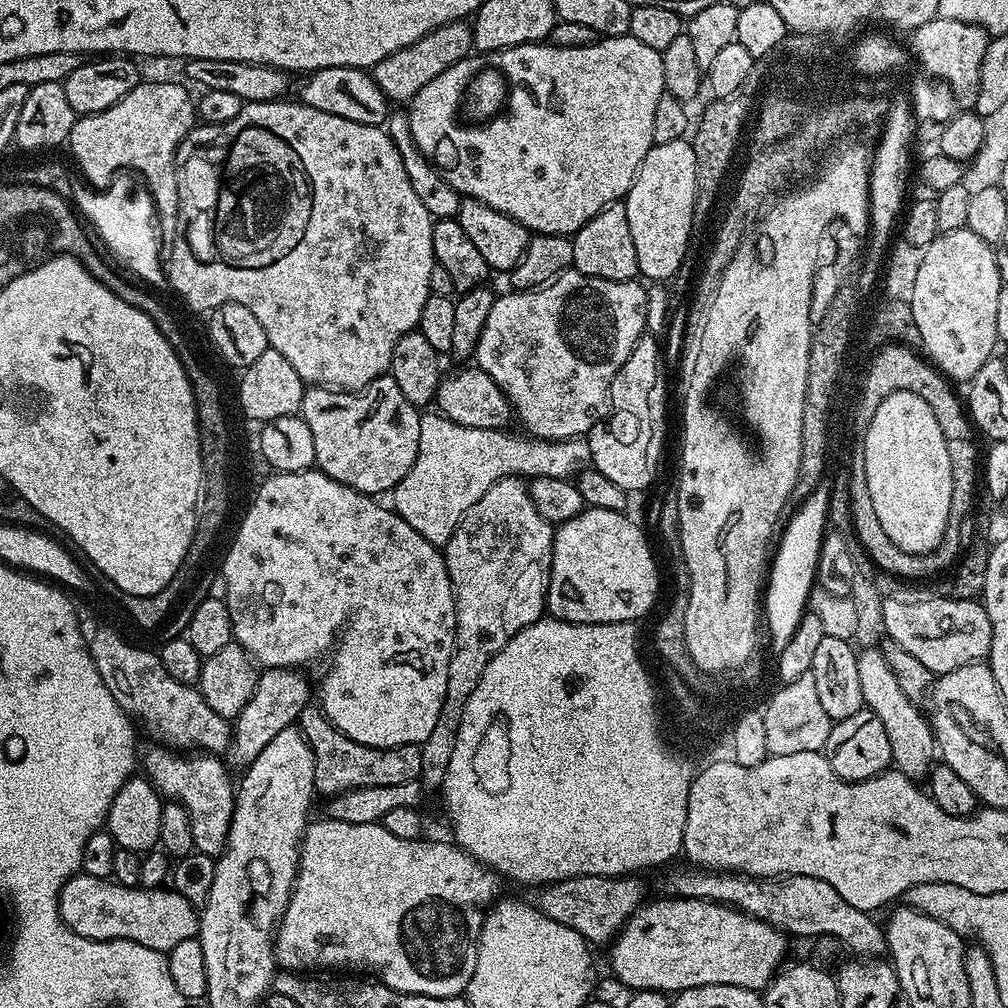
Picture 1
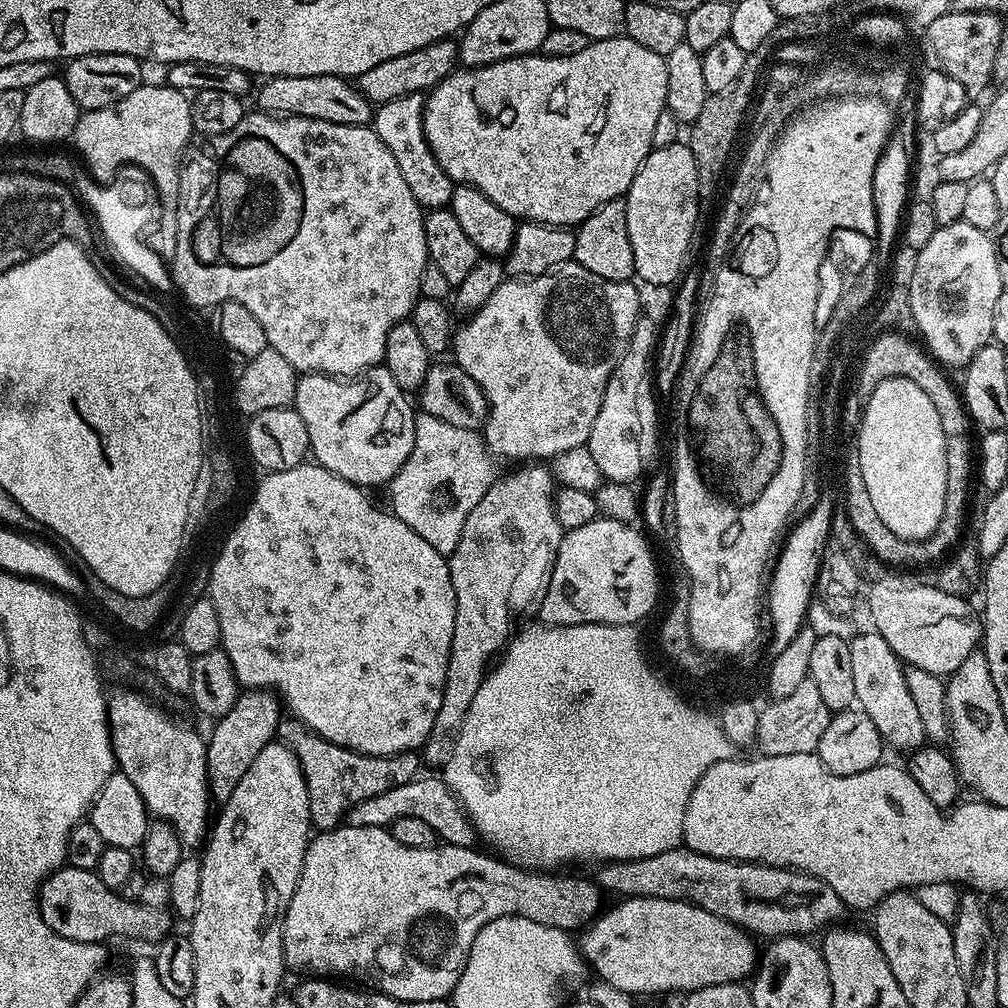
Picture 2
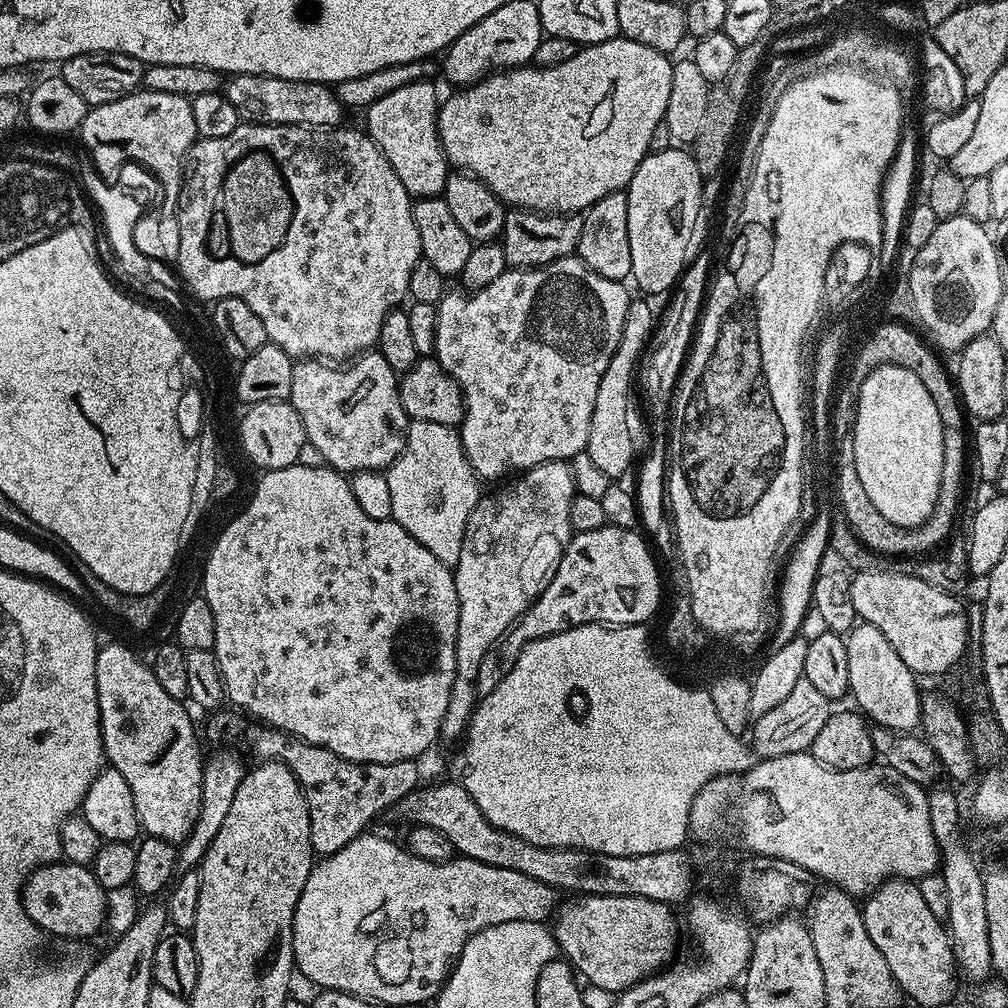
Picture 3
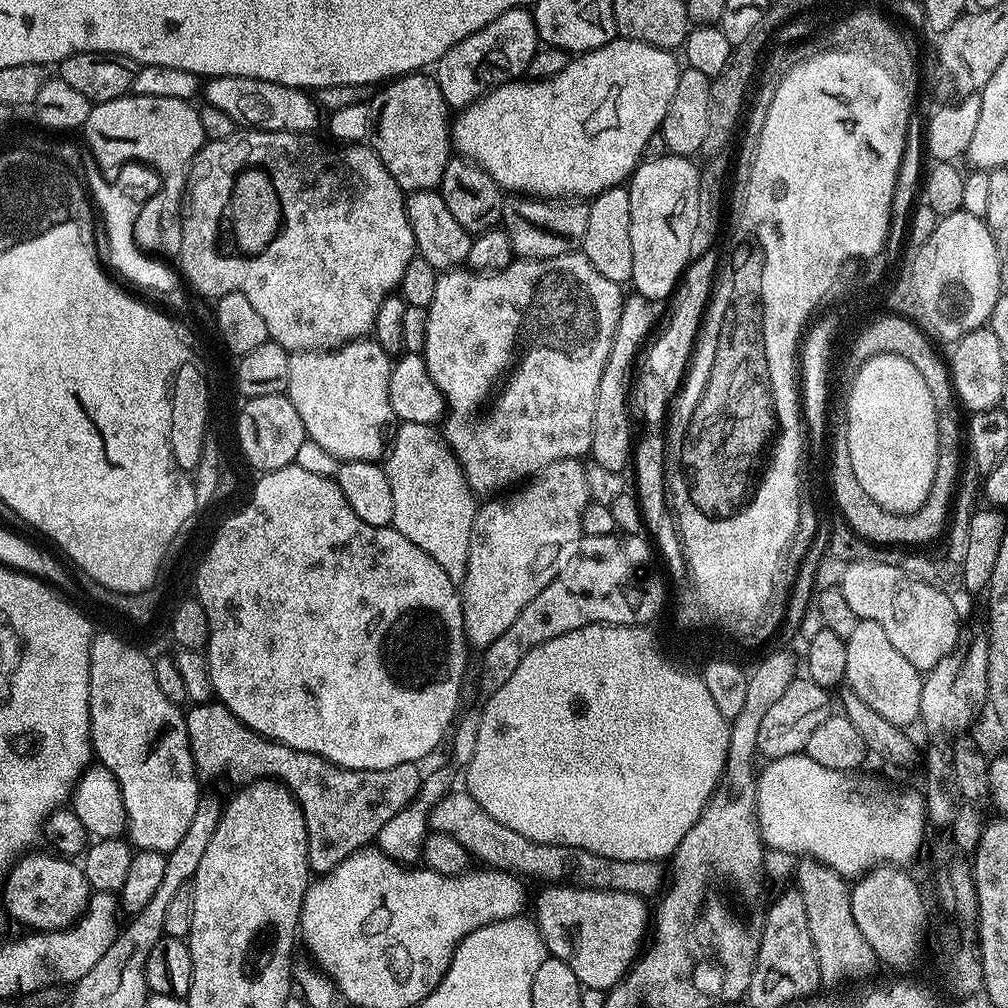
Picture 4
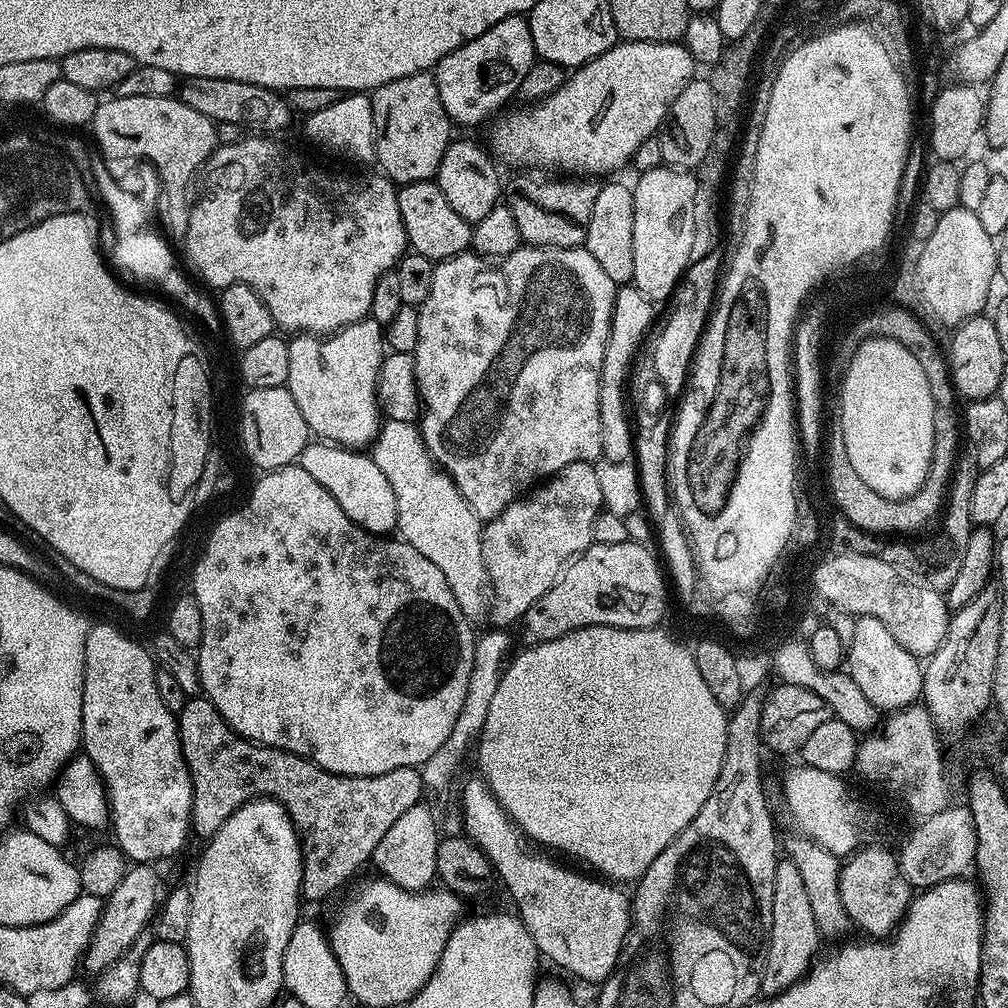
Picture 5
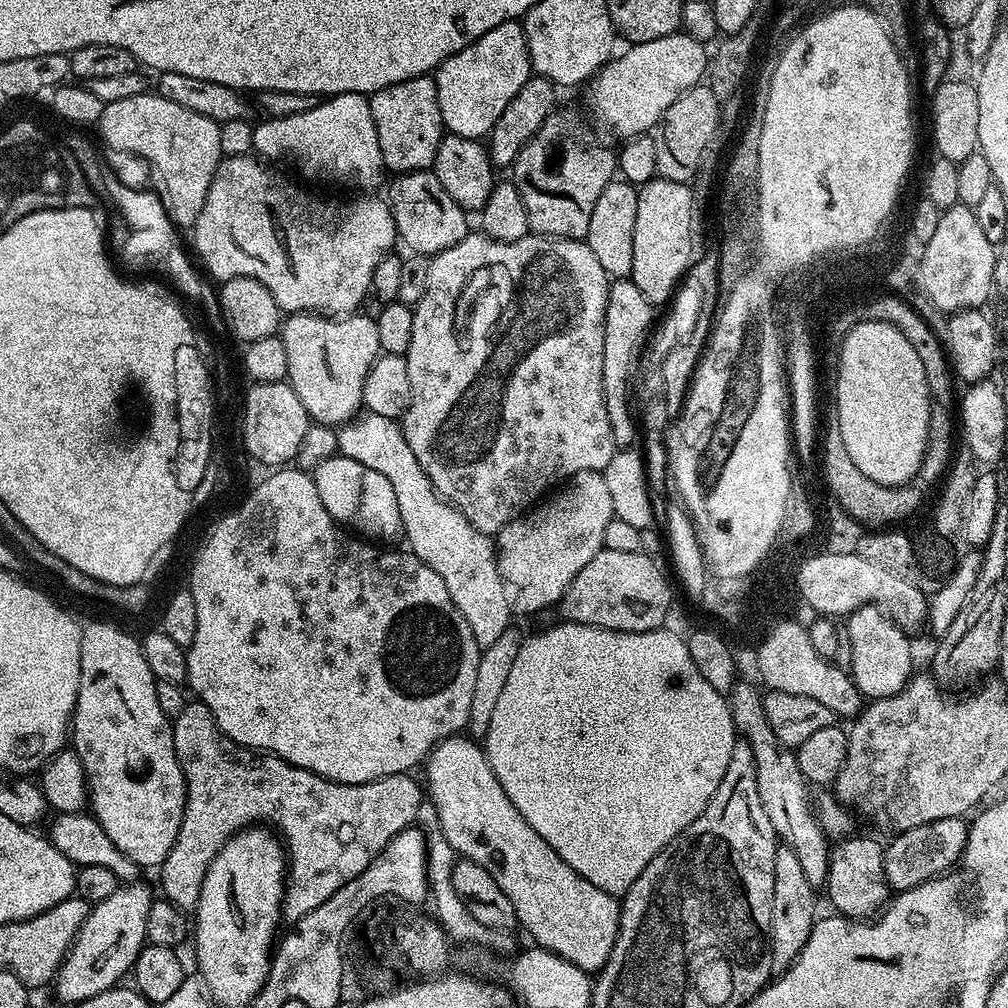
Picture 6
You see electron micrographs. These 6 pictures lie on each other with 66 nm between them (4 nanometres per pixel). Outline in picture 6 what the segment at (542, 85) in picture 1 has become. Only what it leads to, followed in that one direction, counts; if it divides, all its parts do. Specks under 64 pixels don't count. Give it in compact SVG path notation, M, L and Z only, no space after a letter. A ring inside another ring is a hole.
M681 30L666 38L654 38L654 42L642 42L625 47L625 52L613 55L608 63L587 81L588 112L604 128L612 128L612 132L621 138L631 138L644 133L651 133L663 121L666 110L674 103L678 94L686 94L694 85L705 79L710 52L701 41L695 40L687 32Z

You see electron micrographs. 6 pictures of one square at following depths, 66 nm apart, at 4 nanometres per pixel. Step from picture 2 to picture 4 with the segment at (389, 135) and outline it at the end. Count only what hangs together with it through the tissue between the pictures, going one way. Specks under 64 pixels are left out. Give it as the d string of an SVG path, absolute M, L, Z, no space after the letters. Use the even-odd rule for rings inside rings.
M424 70L409 72L407 76L398 76L385 83L377 92L380 93L370 100L370 147L378 154L382 166L390 170L390 178L398 182L405 194L439 189L454 149L450 109L446 98L442 98L435 75Z

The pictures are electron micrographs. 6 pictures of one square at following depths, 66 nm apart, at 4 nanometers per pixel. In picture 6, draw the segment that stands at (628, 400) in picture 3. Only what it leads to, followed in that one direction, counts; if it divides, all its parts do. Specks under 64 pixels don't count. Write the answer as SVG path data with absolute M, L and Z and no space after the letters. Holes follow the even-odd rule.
M612 280L608 286L608 301L606 302L606 318L604 319L604 341L602 342L602 394L606 414L610 417L610 434L614 434L617 449L630 448L638 440L638 424L632 421L632 408L628 405L628 379L632 376L632 367L640 360L640 351L644 348L644 339L650 336L648 327L652 324L654 305L648 301L646 294L634 286L634 282L627 280Z

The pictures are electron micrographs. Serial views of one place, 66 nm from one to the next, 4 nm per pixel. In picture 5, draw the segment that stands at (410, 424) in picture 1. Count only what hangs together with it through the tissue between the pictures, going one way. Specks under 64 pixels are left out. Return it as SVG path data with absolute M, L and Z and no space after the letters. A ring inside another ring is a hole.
M365 318L331 333L327 338L320 334L296 334L288 340L288 349L290 374L286 387L294 402L298 402L298 410L302 410L309 433L316 435L317 432L321 441L353 450L371 445L382 423L380 404L376 401L378 374L386 355L386 336L382 325L377 320Z

